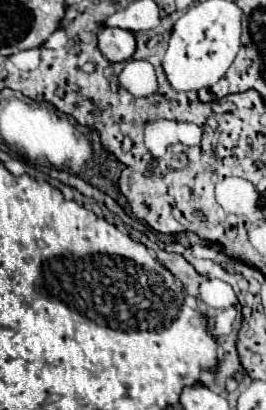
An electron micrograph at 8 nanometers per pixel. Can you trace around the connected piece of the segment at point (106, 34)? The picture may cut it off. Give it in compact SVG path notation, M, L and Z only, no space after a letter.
M103 28L99 32L99 50L109 62L125 62L135 52L135 36L123 28Z

